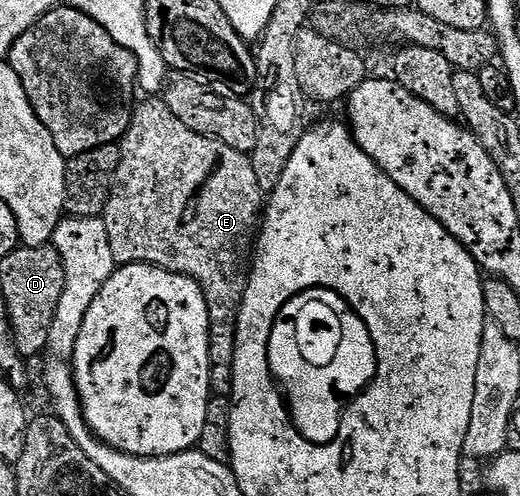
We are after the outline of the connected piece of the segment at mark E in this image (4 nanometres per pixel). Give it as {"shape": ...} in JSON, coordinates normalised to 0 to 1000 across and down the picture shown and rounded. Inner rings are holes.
{"shape":[[[283,196],[254,222],[252,250],[238,268],[229,288],[229,339],[221,351],[221,367],[213,371],[213,395],[202,413],[196,429],[196,446],[210,470],[210,502],[217,502],[217,518],[223,532],[242,534],[248,530],[277,530],[308,538],[319,546],[335,546],[346,554],[365,554],[379,567],[383,581],[394,591],[394,615],[402,623],[402,663],[406,665],[406,786],[413,796],[444,794],[444,738],[452,726],[452,681],[456,679],[456,655],[463,615],[471,599],[481,542],[487,534],[485,518],[494,486],[496,458],[502,446],[502,431],[510,417],[510,389],[494,367],[494,349],[487,343],[481,310],[440,300],[423,280],[404,280],[387,268],[371,268],[363,252],[340,244],[325,222],[325,212],[313,208],[312,198]]]}

